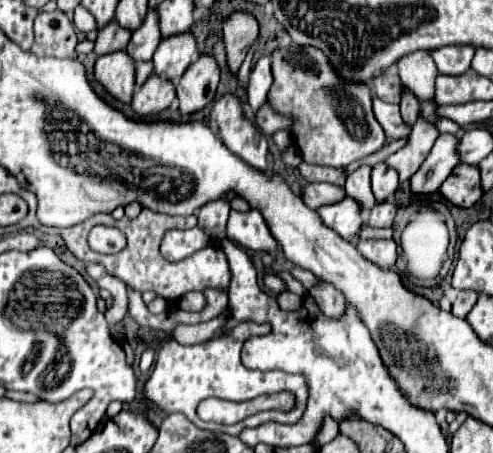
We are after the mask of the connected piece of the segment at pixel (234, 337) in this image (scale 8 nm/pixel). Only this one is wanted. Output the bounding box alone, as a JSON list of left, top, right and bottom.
[145,323,307,435]

